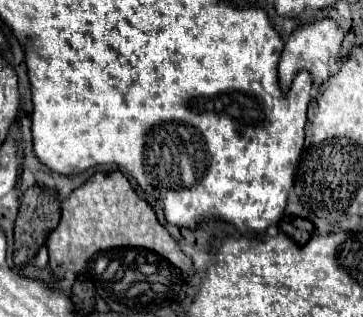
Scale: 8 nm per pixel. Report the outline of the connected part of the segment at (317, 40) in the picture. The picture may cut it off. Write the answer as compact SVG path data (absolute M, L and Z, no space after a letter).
M321 19L313 25L297 27L291 33L291 37L281 53L281 61L279 61L279 85L285 89L285 93L289 91L295 75L301 71L309 71L315 83L327 81L329 79L329 61L339 59L341 43L343 43L343 31L331 19Z

